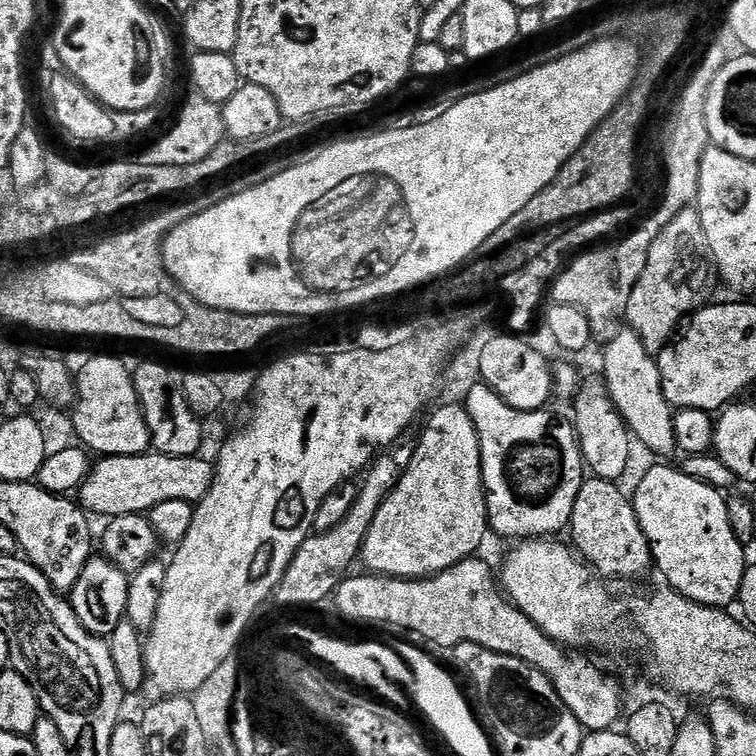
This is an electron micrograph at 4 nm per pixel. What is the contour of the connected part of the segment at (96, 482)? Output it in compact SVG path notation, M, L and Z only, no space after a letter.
M149 450L137 456L105 456L97 459L92 465L92 471L84 479L78 489L78 500L89 513L111 518L122 514L139 516L151 512L158 502L186 502L193 506L199 504L200 499L210 490L214 464L211 459L203 460L203 455L174 458L170 454L162 454Z

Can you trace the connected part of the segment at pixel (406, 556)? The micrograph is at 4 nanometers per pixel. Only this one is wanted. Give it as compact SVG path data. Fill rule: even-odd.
M463 403L444 404L428 420L428 425L424 428L424 433L420 436L420 441L415 441L412 449L412 457L408 463L408 469L402 474L396 489L382 502L378 514L374 514L374 522L366 534L366 542L362 549L362 564L369 573L378 576L394 576L401 580L418 580L425 576L437 576L439 572L450 570L458 566L458 562L475 557L476 552L484 544L484 539L490 536L488 527L488 495L484 492L484 475L482 474L482 462L480 461L480 443L478 442L478 430L470 418L467 408Z

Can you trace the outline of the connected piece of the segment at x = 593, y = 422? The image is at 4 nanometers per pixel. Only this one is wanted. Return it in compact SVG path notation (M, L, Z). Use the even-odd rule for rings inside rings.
M585 379L574 397L575 404L576 437L580 443L580 453L584 456L587 471L598 480L623 481L624 471L628 468L628 459L632 456L634 440L624 424L624 419L620 417L620 412L608 396L603 379Z

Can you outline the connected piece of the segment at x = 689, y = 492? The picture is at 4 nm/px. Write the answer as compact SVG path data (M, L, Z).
M656 462L641 478L640 485L636 488L636 496L634 492L631 497L636 517L642 526L642 534L646 534L648 549L652 551L655 571L660 571L664 575L663 583L678 594L702 606L727 609L728 604L737 603L740 595L746 567L746 548L740 544L731 529L725 493L706 482L698 482L698 478L690 478L679 467L667 468L664 464L667 463Z

